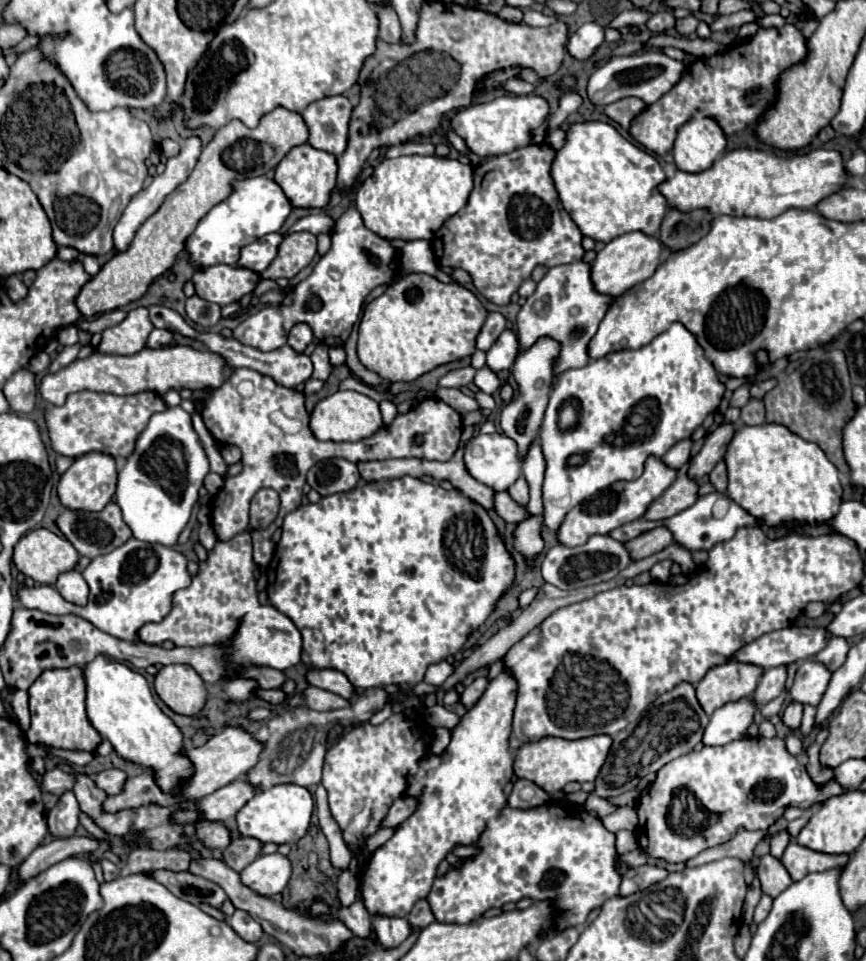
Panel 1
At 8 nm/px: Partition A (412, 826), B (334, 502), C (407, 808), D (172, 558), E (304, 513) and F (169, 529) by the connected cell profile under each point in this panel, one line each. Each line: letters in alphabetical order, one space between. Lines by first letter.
A
B E
C
D
F

